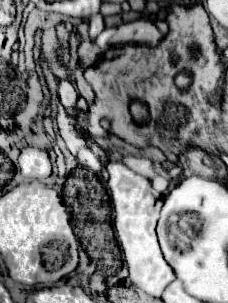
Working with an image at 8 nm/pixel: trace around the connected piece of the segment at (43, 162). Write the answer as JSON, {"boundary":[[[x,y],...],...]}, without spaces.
{"boundary":[[[27,146],[27,148],[21,150],[17,168],[19,168],[21,176],[25,176],[25,178],[31,178],[31,180],[43,180],[43,178],[51,176],[53,164],[51,164],[49,154],[47,154],[45,150]]]}

